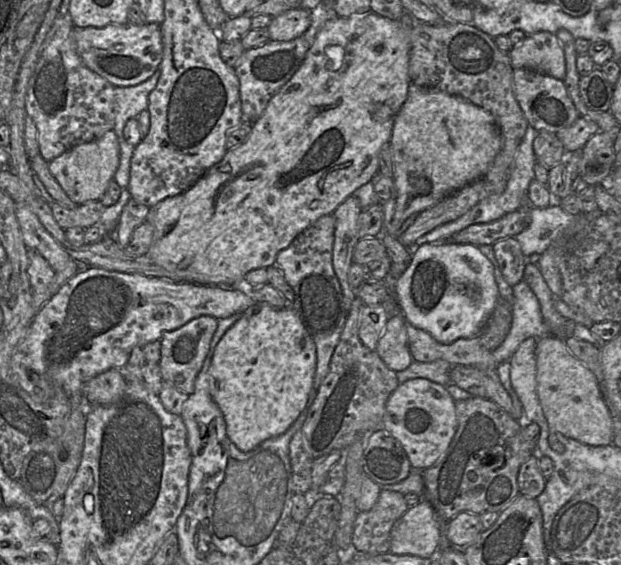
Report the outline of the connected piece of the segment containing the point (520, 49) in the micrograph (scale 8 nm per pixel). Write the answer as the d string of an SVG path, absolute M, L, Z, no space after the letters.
M539 31L527 35L524 41L512 46L509 56L514 69L532 69L562 81L565 78L564 49L554 33Z

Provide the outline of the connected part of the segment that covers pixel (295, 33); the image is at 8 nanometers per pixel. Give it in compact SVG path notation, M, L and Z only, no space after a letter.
M302 7L273 17L267 26L270 41L289 41L301 36L310 27L311 18L312 11Z

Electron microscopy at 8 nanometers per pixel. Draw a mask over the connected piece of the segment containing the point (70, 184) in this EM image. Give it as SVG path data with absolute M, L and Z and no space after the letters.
M110 130L100 138L77 145L49 162L51 174L67 196L77 205L97 201L104 195L119 166L120 147L114 131Z

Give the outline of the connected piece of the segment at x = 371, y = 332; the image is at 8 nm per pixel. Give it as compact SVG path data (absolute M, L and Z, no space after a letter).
M381 304L362 306L358 336L364 346L370 350L376 349L389 318L389 313Z

